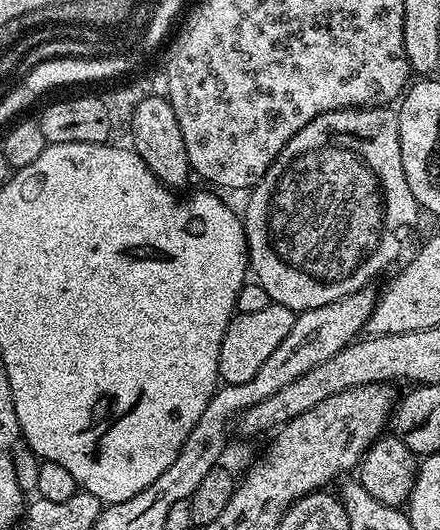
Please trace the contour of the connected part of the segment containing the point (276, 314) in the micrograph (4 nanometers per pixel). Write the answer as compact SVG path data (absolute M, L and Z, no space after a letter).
M270 303L260 311L237 313L229 320L227 331L223 335L223 343L219 347L217 360L217 376L224 384L247 383L255 379L255 371L267 363L267 358L274 353L275 347L287 339L291 327L295 323L297 313L294 310L276 303Z

